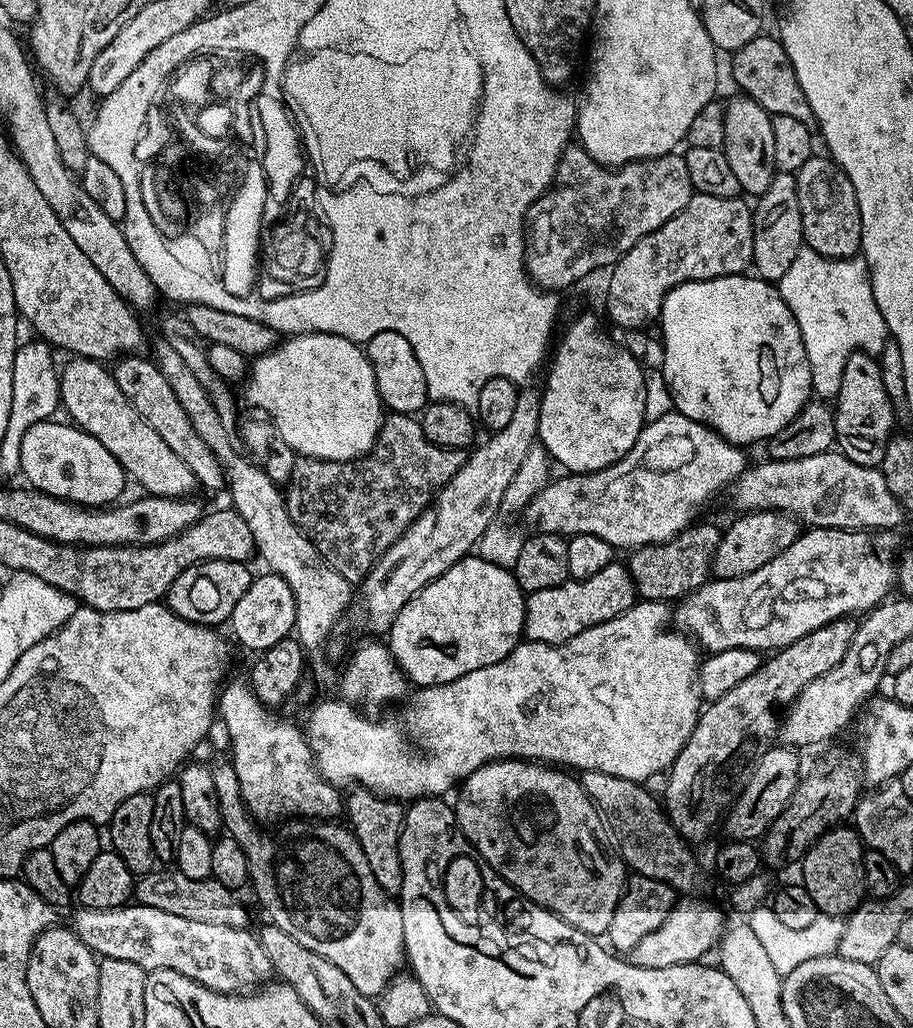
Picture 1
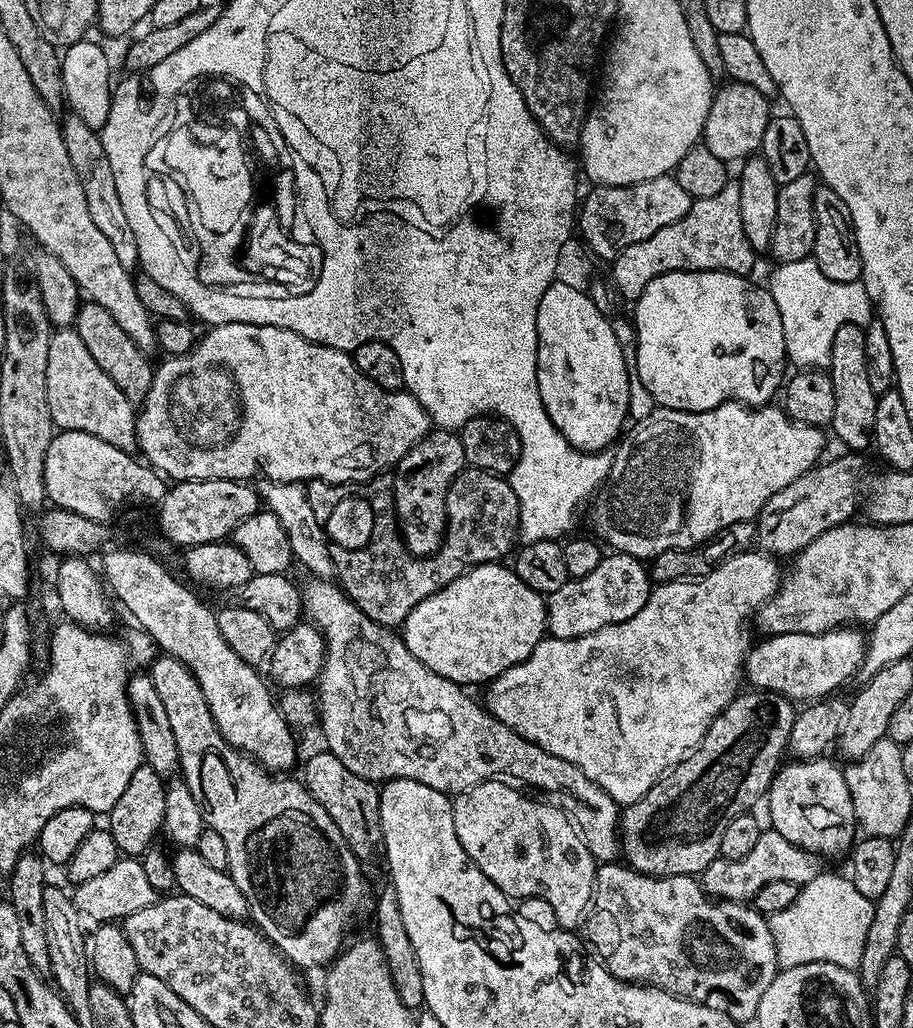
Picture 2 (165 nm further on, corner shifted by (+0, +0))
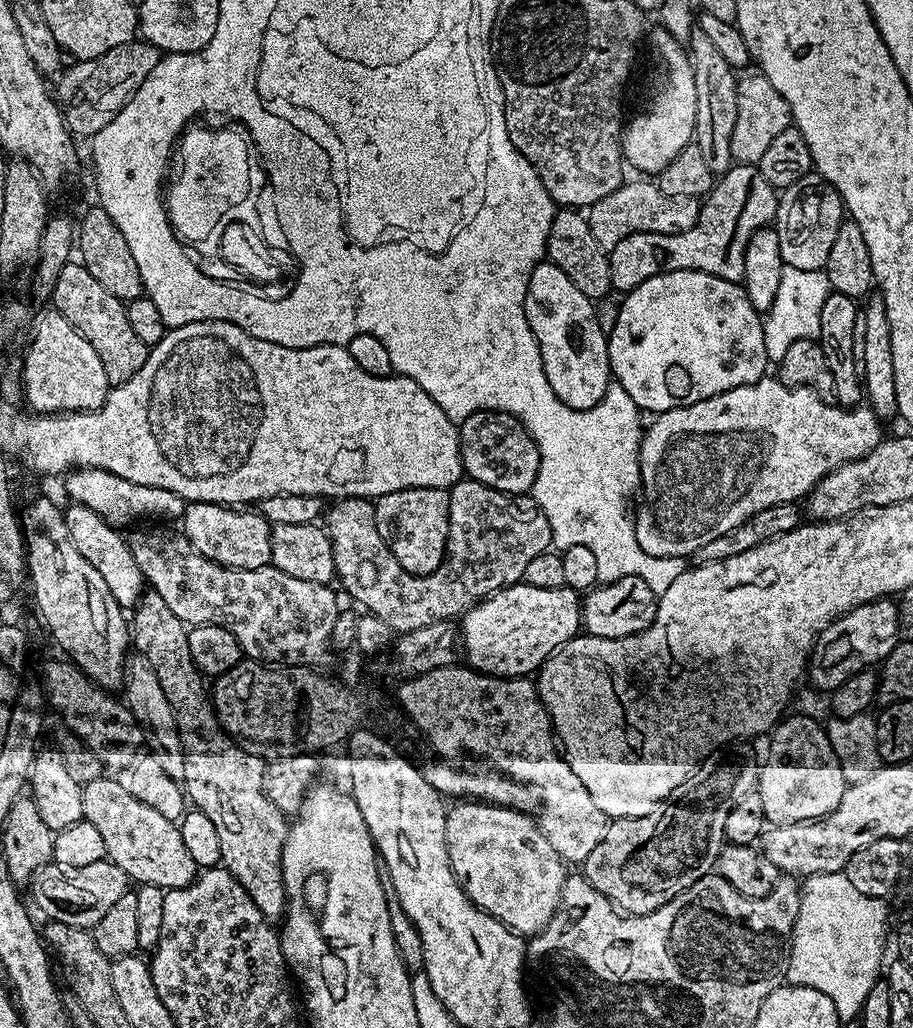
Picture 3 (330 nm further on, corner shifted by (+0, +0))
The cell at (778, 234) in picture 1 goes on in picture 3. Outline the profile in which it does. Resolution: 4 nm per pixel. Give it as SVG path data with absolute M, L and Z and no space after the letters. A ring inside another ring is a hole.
M819 174L798 178L794 186L783 189L776 202L774 227L785 265L794 270L821 271L826 258L830 258L834 238L838 238L844 219L846 209L838 190L834 190L834 186Z

